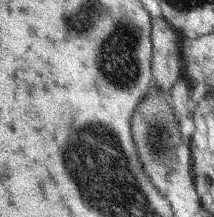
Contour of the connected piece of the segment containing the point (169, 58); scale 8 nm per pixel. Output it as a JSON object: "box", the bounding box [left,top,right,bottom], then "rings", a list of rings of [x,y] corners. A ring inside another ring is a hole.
{"box":[153,16,184,93],"rings":[[[164,16],[153,19],[153,42],[156,45],[156,57],[153,61],[153,70],[156,71],[155,85],[157,90],[171,93],[184,65],[175,27]]]}

